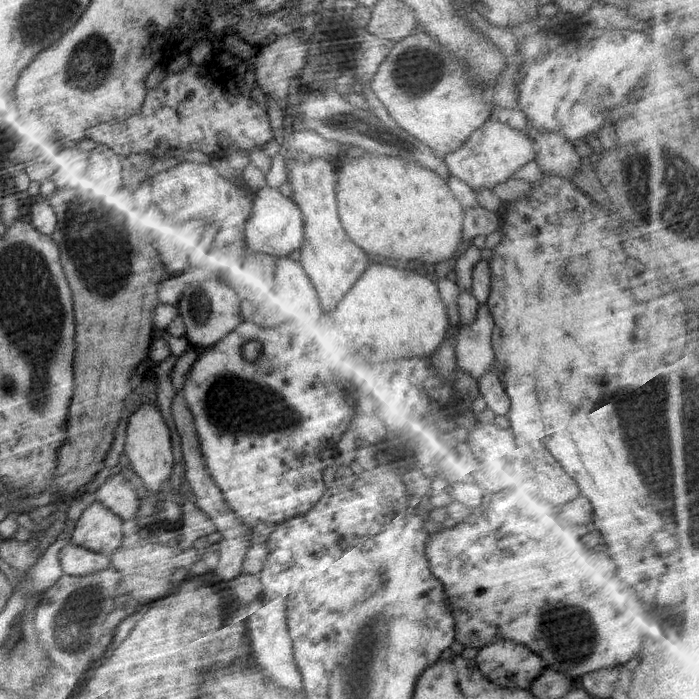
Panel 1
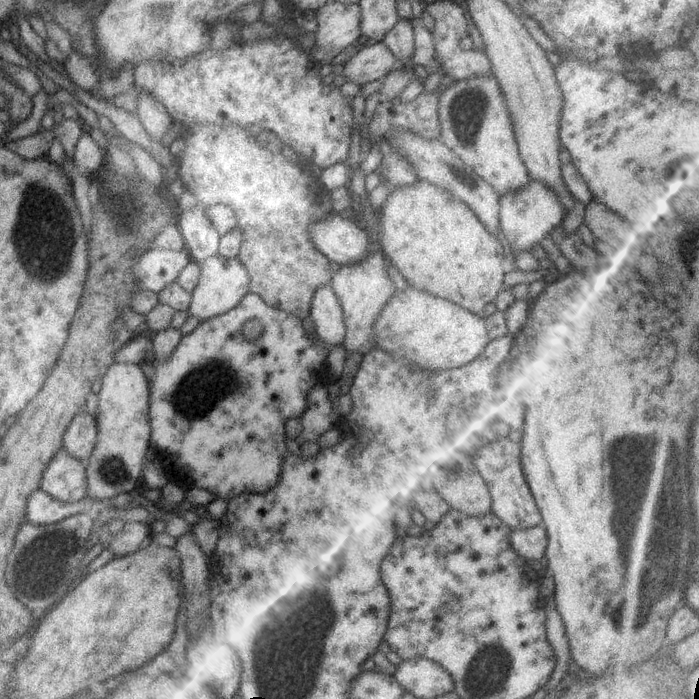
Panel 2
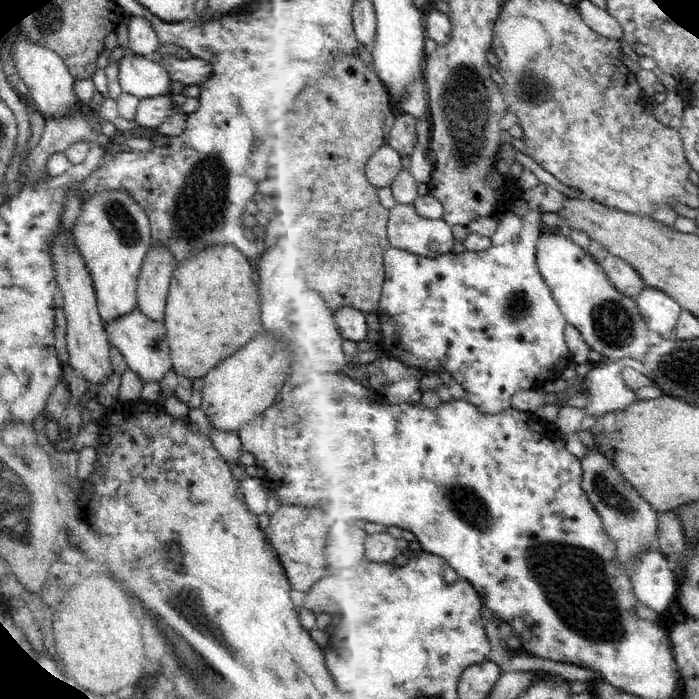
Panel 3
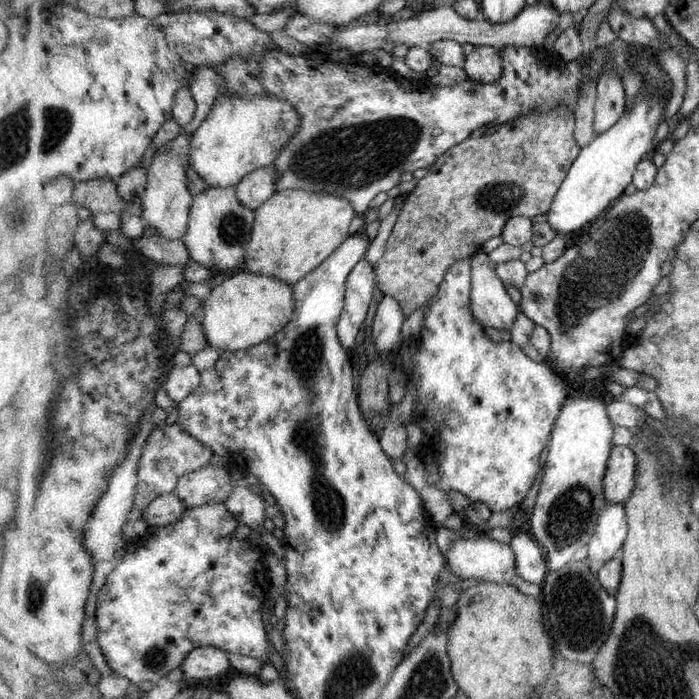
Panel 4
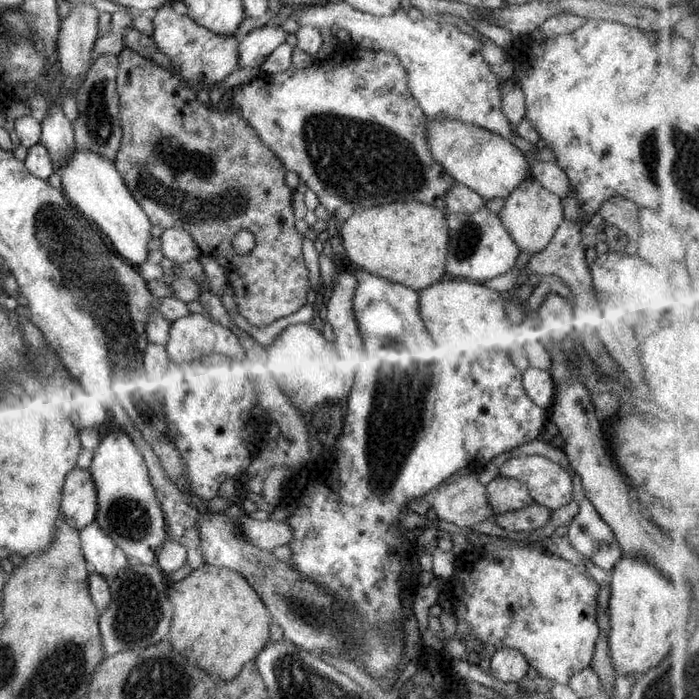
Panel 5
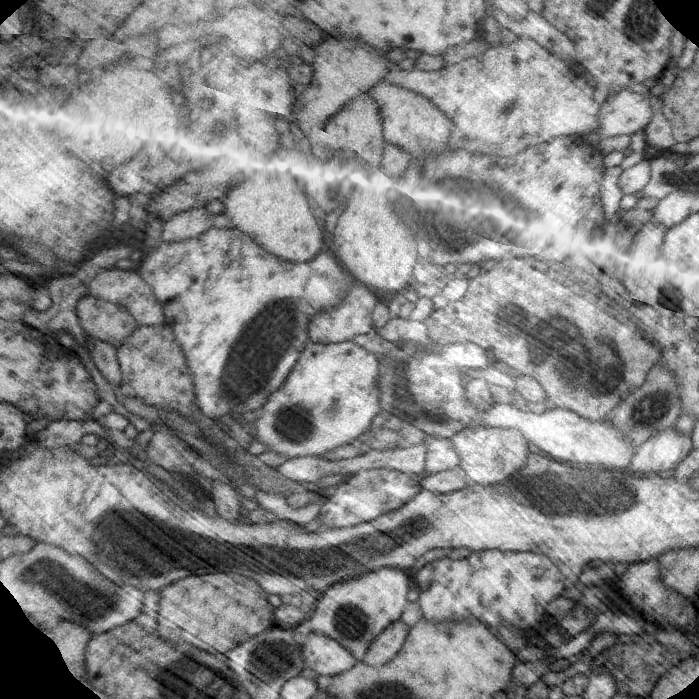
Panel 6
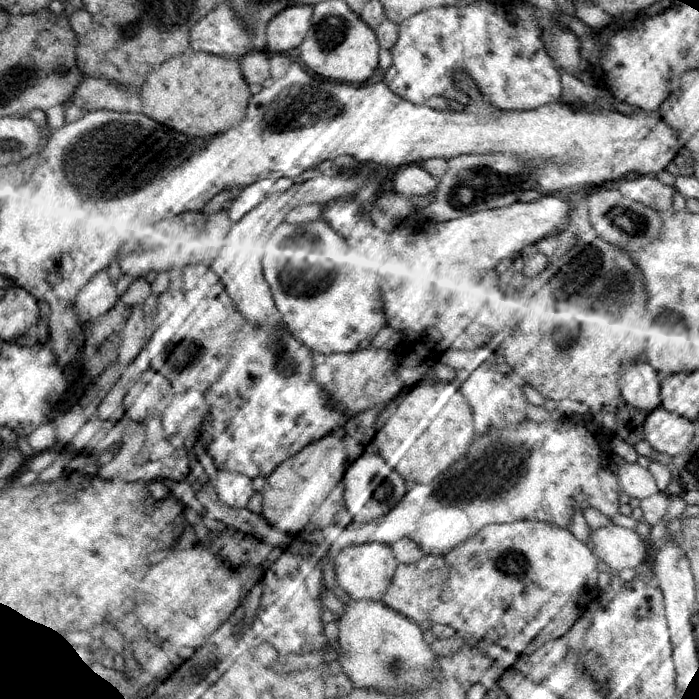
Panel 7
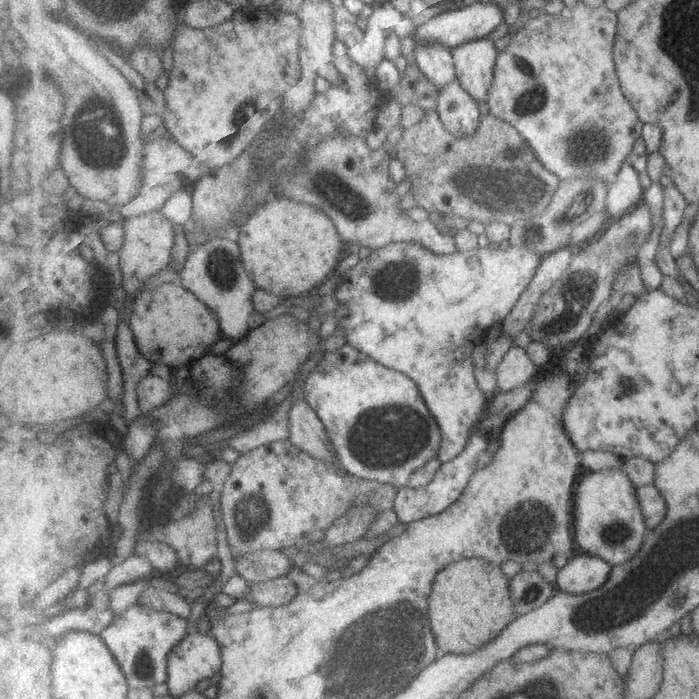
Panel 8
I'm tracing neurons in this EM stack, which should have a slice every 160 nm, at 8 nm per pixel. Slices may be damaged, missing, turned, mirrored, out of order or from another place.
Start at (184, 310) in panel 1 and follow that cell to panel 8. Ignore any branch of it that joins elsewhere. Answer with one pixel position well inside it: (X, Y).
(515, 370)

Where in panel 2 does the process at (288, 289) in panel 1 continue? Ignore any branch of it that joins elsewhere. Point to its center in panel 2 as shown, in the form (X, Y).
(327, 313)

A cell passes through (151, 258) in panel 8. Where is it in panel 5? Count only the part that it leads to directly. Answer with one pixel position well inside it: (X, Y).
(531, 215)

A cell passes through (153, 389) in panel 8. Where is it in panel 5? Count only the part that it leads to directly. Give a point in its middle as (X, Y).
(538, 383)

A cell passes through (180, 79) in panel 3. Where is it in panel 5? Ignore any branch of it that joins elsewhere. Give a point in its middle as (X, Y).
(205, 60)

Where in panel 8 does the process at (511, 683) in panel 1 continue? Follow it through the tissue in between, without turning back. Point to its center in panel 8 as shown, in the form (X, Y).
(198, 656)

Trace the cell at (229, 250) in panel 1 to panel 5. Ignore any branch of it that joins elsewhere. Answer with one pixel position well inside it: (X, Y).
(189, 165)

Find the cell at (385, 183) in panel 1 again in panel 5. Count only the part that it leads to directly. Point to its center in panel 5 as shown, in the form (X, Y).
(407, 242)

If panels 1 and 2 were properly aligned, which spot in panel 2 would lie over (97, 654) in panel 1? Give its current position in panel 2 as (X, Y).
(48, 598)

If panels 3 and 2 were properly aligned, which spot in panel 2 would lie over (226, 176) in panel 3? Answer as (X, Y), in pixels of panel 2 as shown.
(352, 153)

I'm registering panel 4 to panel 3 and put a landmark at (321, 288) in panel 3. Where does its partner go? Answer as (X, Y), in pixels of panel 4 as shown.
(388, 259)

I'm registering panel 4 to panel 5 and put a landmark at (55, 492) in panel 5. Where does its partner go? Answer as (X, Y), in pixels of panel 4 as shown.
(659, 474)

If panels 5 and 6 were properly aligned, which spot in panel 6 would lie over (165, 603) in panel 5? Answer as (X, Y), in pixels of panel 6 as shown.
(258, 637)

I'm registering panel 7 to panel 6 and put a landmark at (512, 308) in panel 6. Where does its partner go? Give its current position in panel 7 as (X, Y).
(558, 347)

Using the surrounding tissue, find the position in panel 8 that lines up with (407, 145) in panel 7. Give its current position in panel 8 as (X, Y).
(541, 394)

